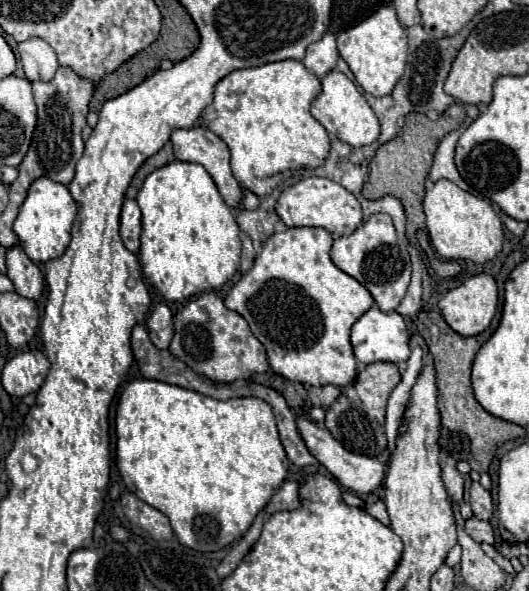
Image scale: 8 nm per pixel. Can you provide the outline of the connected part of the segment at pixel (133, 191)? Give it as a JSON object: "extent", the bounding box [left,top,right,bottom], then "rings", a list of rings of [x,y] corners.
{"extent":[126,142,174,198],"rings":[[[166,142],[166,144],[162,146],[162,150],[160,150],[160,152],[156,152],[154,156],[150,156],[150,158],[140,166],[140,170],[134,174],[134,178],[132,178],[130,186],[128,186],[126,196],[128,196],[128,198],[136,198],[136,194],[138,194],[138,190],[140,190],[140,186],[142,186],[144,178],[146,178],[152,170],[156,170],[156,166],[164,166],[164,164],[168,164],[168,162],[172,162],[172,160],[174,160],[172,144],[170,144],[170,142]]]}

